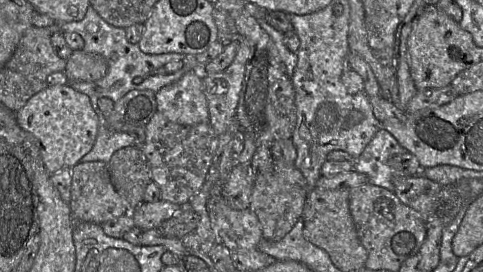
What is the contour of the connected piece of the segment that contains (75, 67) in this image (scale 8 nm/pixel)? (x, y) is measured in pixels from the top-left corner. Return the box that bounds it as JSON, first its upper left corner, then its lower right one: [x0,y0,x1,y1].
[64,50,108,82]

